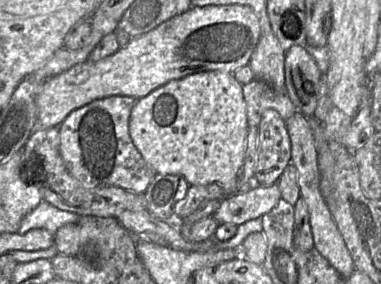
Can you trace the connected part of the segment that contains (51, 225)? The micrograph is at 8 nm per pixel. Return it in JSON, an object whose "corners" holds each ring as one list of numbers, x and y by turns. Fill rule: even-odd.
{"corners":[[42,200,41,203,30,211,21,221,18,229,19,234,25,234,31,229,46,229,52,235,59,228,69,223,78,223,80,215,61,210,49,202]]}

